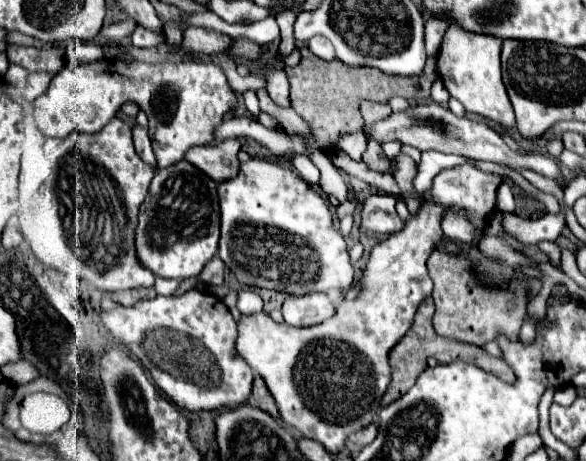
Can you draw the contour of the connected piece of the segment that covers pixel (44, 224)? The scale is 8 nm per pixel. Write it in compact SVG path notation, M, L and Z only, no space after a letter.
M113 118L101 132L95 134L79 134L73 132L67 138L45 138L45 142L41 144L41 154L33 156L31 160L21 160L21 172L19 172L19 230L29 232L29 240L33 246L41 246L41 250L45 252L45 244L53 244L53 242L67 242L69 248L73 250L73 254L77 256L77 260L85 266L85 272L81 272L81 278L89 284L93 284L99 290L105 292L121 292L121 290L129 290L129 288L139 288L139 286L153 286L155 282L155 274L151 270L147 270L139 258L137 258L137 250L135 250L135 228L137 228L137 214L139 214L139 206L147 196L149 190L149 182L155 176L155 172L151 170L151 166L147 166L133 148L133 138L131 138L131 122L123 120L123 118Z

